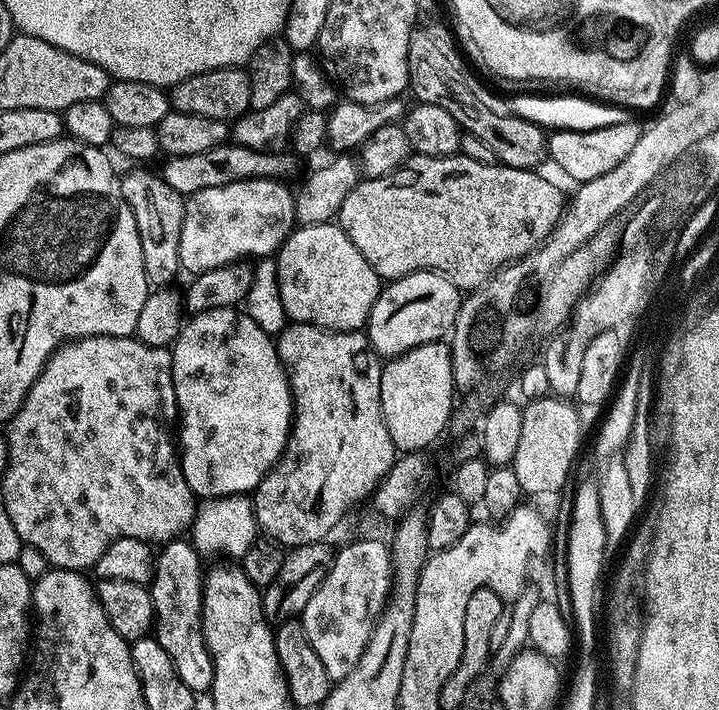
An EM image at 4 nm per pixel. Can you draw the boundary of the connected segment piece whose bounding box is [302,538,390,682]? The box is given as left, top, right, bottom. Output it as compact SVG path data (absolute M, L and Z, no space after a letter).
M356 538L335 553L326 578L304 607L302 623L306 638L333 681L340 681L354 670L372 635L366 602L368 592L372 592L372 580L390 580L389 545L380 540Z

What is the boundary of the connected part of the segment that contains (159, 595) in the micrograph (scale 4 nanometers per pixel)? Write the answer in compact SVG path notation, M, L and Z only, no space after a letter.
M184 538L167 541L161 548L164 549L161 552L159 549L155 557L150 581L155 643L168 655L178 678L182 678L194 694L207 693L212 687L216 668L212 664L208 645L204 643L202 557Z

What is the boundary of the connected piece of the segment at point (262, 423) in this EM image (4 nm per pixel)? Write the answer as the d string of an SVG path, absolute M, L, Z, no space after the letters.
M212 308L208 312L198 312L191 317L192 321L185 323L180 330L180 336L175 344L171 345L172 353L172 381L176 391L176 406L178 409L179 423L184 423L180 428L180 440L178 436L178 455L180 457L180 469L190 486L190 490L200 498L215 498L218 496L235 496L248 494L260 485L261 480L272 470L272 465L279 460L284 452L284 445L288 443L288 433L294 405L290 391L290 380L286 375L286 369L280 362L280 356L276 353L276 346L271 335L259 328L251 319L247 311L236 308Z

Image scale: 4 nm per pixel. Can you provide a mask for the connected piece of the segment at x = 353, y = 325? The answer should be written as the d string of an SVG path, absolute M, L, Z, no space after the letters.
M339 223L306 224L289 232L274 256L278 290L289 321L317 324L331 332L363 329L382 291L382 277L362 258Z

